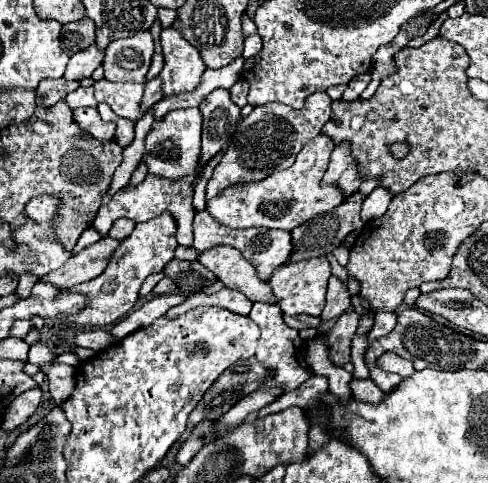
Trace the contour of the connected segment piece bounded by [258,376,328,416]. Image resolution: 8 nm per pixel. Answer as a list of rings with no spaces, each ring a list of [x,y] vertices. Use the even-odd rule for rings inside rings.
[[[312,376],[308,382],[304,382],[304,386],[300,386],[300,390],[292,390],[282,394],[280,398],[276,398],[274,402],[270,402],[268,406],[264,406],[258,416],[268,416],[274,412],[280,412],[288,406],[302,406],[302,408],[314,408],[318,406],[319,398],[328,390],[328,378],[326,376]]]

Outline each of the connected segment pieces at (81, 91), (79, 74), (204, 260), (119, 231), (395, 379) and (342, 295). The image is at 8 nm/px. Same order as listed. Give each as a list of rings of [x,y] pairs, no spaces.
[[[80,86],[76,92],[72,92],[72,94],[68,94],[68,98],[66,98],[66,104],[72,108],[72,110],[76,110],[76,108],[96,108],[96,100],[94,100],[94,90],[92,90],[92,86]]]
[[[90,46],[88,50],[76,52],[76,54],[70,58],[68,66],[66,66],[64,78],[66,78],[66,80],[90,78],[90,74],[102,64],[102,58],[104,58],[104,54],[102,54],[96,46]]]
[[[212,246],[198,254],[198,262],[206,266],[210,272],[214,272],[224,282],[226,288],[242,290],[242,294],[248,300],[278,304],[270,284],[260,280],[260,276],[256,274],[256,268],[248,264],[236,248]]]
[[[116,220],[110,228],[110,238],[122,240],[124,236],[128,236],[134,230],[134,222],[132,220]]]
[[[376,364],[370,366],[370,376],[372,376],[372,380],[376,382],[376,386],[380,386],[380,390],[382,390],[384,394],[396,390],[396,386],[404,380],[404,378],[400,378],[398,374],[390,374],[390,372],[380,370]]]
[[[330,276],[328,282],[328,296],[326,296],[326,308],[320,316],[322,322],[336,320],[340,314],[344,314],[350,308],[350,294],[348,288],[334,276]]]

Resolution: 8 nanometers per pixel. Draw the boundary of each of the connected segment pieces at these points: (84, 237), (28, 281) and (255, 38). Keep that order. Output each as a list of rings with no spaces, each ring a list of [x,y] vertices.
[[[92,226],[87,228],[78,239],[76,246],[72,250],[72,254],[77,254],[100,239],[101,235]]]
[[[22,274],[20,282],[18,282],[18,288],[16,288],[16,296],[18,298],[28,298],[30,290],[36,282],[38,282],[38,278],[32,278],[32,274]]]
[[[252,34],[244,40],[244,58],[252,58],[254,54],[258,54],[262,48],[262,40],[258,34]]]

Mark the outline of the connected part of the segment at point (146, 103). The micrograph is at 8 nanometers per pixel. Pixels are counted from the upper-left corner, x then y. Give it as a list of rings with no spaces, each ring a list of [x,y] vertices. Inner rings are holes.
[[[154,78],[146,84],[144,98],[142,98],[140,106],[144,106],[144,110],[150,110],[158,100],[162,100],[162,86],[160,86],[160,78]]]

